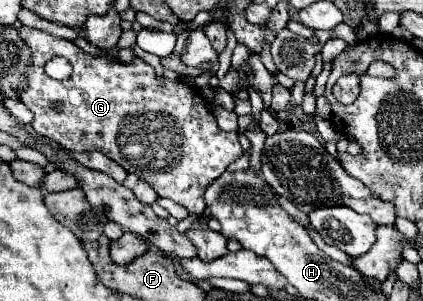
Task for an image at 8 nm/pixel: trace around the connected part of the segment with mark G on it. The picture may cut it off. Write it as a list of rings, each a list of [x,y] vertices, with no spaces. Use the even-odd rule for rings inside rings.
[[[21,26],[21,28],[19,28],[19,36],[21,36],[21,40],[23,40],[23,42],[29,46],[29,50],[31,50],[31,62],[29,62],[27,68],[25,68],[25,80],[27,80],[27,84],[23,86],[21,102],[33,112],[31,128],[33,128],[39,136],[53,140],[57,146],[61,146],[61,148],[65,148],[65,150],[69,150],[69,152],[95,152],[95,150],[99,150],[99,152],[103,152],[105,156],[109,156],[113,162],[117,162],[121,168],[125,168],[129,174],[135,174],[135,176],[139,176],[141,180],[145,180],[161,198],[171,198],[173,202],[183,204],[191,214],[203,214],[203,212],[205,212],[207,204],[205,204],[205,200],[203,200],[203,192],[207,190],[207,186],[209,186],[213,180],[219,178],[219,174],[225,172],[225,168],[227,168],[231,162],[235,162],[237,158],[243,156],[243,148],[241,148],[241,144],[239,144],[237,132],[223,132],[223,130],[217,126],[215,114],[213,114],[213,110],[211,110],[211,104],[205,102],[205,100],[199,96],[199,92],[195,92],[195,90],[197,90],[195,86],[187,86],[187,84],[181,82],[181,80],[163,80],[163,82],[161,82],[161,80],[157,78],[153,66],[149,66],[149,64],[147,64],[145,60],[141,60],[139,56],[135,56],[135,58],[133,58],[131,62],[127,62],[127,64],[125,64],[125,62],[115,62],[115,60],[111,60],[111,58],[87,54],[87,52],[79,50],[73,42],[69,42],[69,40],[65,40],[65,38],[55,38],[55,36],[47,34],[47,32],[41,32],[41,30],[35,30],[35,28],[29,28],[29,26]],[[53,56],[65,56],[65,58],[71,62],[71,66],[73,66],[71,78],[67,78],[67,80],[61,82],[61,80],[53,80],[53,78],[49,78],[49,76],[45,74],[43,66],[45,66],[45,62],[51,60]],[[53,102],[61,102],[61,104],[63,104],[63,110],[57,112],[57,110],[53,108]]]

